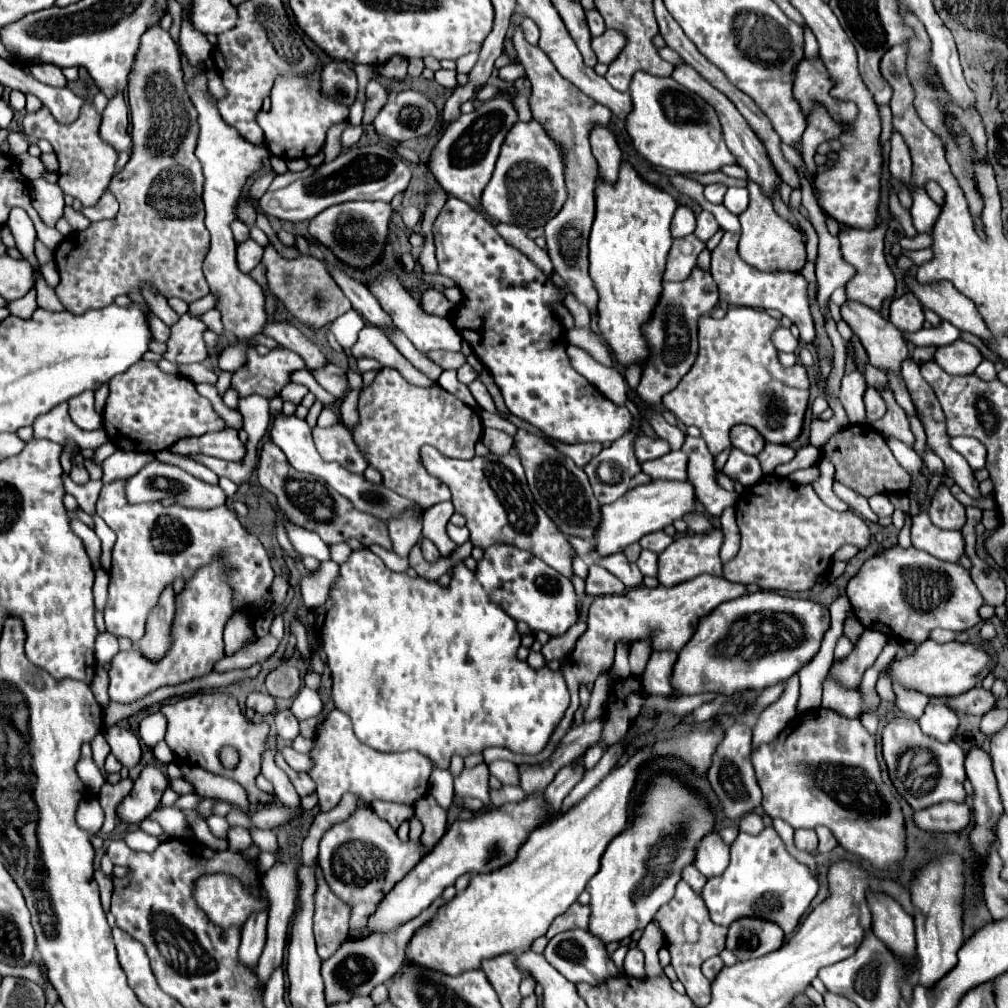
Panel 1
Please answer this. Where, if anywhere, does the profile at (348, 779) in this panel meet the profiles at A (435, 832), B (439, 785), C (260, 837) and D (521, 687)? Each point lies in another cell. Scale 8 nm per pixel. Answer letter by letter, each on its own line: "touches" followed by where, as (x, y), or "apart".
A: touches (421, 798)
B: touches (428, 780)
C: apart
D: touches (377, 748)

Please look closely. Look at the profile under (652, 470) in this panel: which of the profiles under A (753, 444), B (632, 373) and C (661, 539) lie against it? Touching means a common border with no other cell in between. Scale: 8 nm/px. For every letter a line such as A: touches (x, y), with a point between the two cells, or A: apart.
A: apart
B: apart
C: apart

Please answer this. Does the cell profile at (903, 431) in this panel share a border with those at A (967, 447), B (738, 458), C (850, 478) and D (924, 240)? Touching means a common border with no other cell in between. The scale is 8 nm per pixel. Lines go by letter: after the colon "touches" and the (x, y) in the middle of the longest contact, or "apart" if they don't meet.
A: apart
B: apart
C: touches (878, 430)
D: apart

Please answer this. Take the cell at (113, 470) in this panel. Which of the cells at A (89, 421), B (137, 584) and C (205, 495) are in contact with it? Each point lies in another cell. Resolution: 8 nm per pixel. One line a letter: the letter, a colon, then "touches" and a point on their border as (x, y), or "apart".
A: apart
B: touches (115, 479)
C: touches (140, 469)

